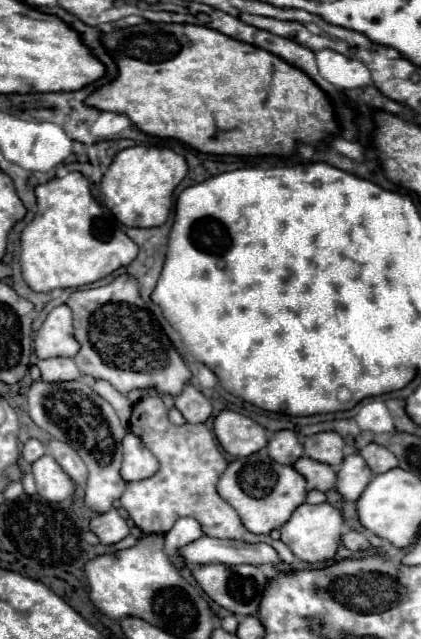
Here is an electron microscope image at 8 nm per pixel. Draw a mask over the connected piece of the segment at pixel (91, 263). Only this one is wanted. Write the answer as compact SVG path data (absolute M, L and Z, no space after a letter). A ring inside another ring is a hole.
M69 172L63 178L53 178L39 184L35 194L37 214L21 232L21 272L31 290L51 292L55 288L79 288L135 260L139 252L137 244L113 218L103 214L83 174Z

